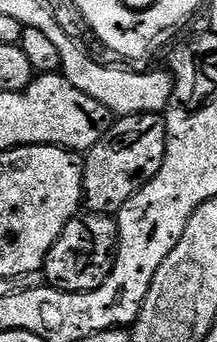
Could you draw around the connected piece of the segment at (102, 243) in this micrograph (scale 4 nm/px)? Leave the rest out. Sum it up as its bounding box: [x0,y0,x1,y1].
[42,214,120,292]

